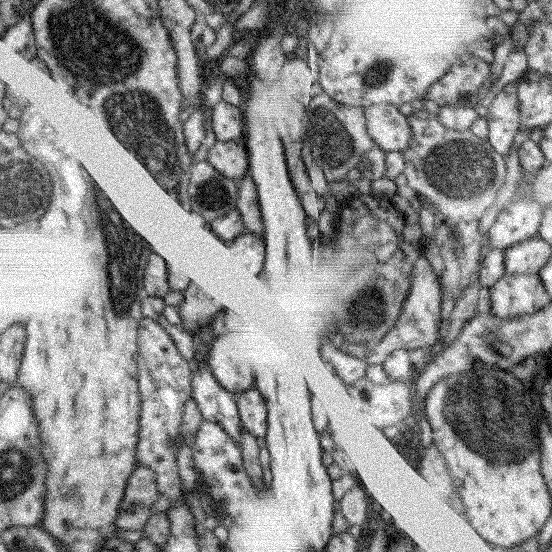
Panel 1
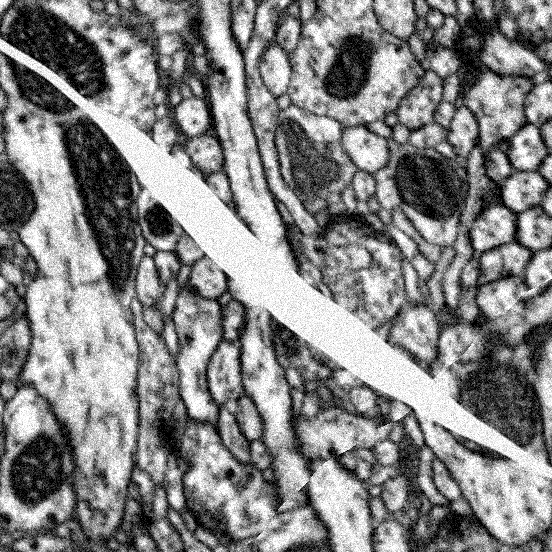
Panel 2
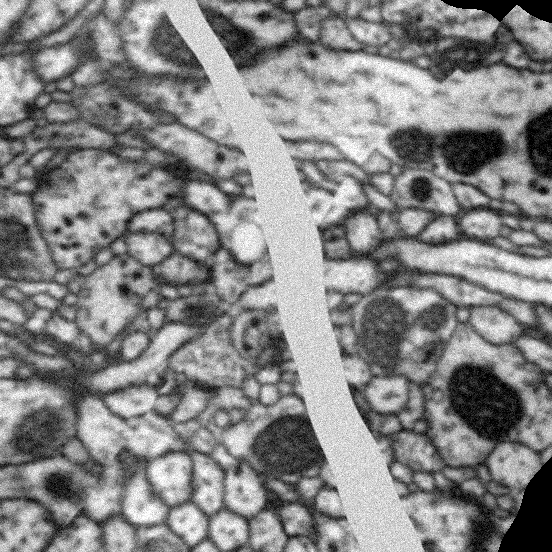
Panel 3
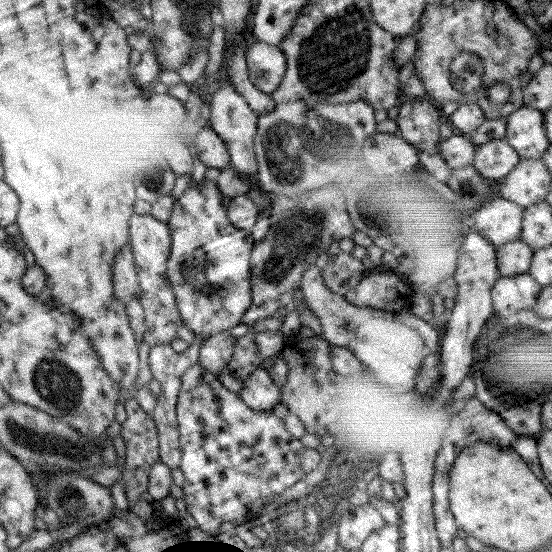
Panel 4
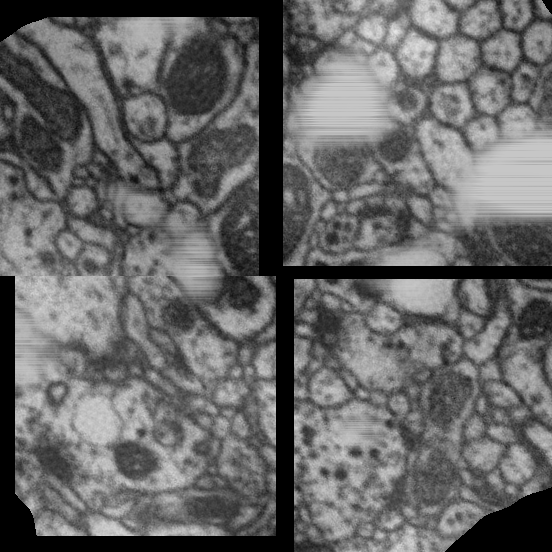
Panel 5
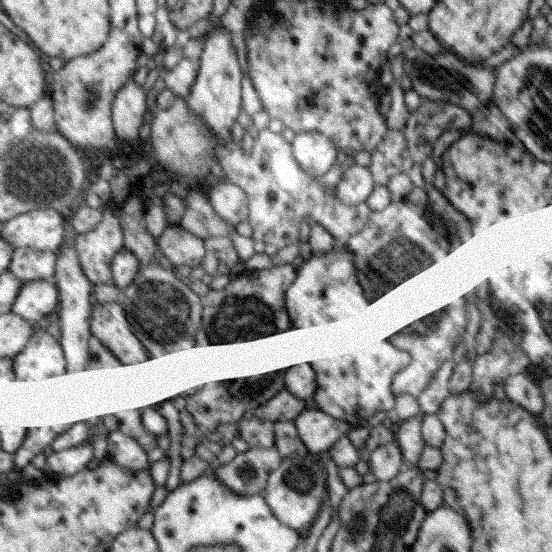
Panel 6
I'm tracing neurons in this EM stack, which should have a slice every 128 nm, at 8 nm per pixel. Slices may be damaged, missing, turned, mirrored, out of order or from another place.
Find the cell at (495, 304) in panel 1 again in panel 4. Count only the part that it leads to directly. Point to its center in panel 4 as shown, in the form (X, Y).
(511, 296)

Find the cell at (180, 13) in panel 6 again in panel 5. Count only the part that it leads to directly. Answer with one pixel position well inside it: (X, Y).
(481, 456)

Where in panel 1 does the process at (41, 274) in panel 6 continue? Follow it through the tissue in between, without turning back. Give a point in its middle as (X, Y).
(530, 256)

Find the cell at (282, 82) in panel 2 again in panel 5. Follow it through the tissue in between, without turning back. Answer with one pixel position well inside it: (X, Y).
(144, 117)

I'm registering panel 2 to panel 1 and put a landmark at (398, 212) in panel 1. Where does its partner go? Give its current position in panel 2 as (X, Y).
(374, 229)

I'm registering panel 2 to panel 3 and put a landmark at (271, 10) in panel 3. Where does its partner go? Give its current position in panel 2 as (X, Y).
(12, 393)

